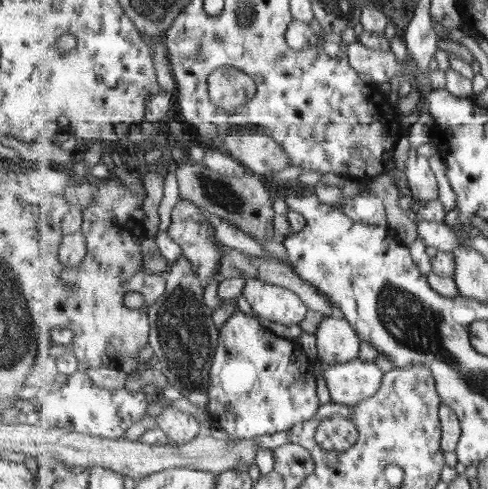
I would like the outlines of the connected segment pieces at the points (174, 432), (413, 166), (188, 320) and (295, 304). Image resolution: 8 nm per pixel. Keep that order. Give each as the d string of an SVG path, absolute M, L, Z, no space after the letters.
M177 408L163 409L157 416L156 422L174 444L191 442L200 435L201 422L193 414L181 412Z
M411 149L405 162L409 188L417 200L418 207L423 207L426 202L439 198L439 186L427 159Z
M184 255L171 267L166 279L166 291L156 304L149 309L151 315L151 344L154 360L161 372L169 379L171 386L177 389L192 404L200 409L207 411L209 418L210 412L210 383L211 368L214 363L216 350L218 350L218 340L220 330L213 322L213 309L207 307L205 301L205 288L202 287L199 277L195 275L195 269L191 261Z
M249 279L243 296L250 304L255 316L285 326L300 325L311 311L295 292L289 288L271 284L267 280Z

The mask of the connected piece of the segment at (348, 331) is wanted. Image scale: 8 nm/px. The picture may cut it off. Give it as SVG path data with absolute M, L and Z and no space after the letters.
M342 315L324 319L317 329L317 359L331 366L360 356L362 338Z

